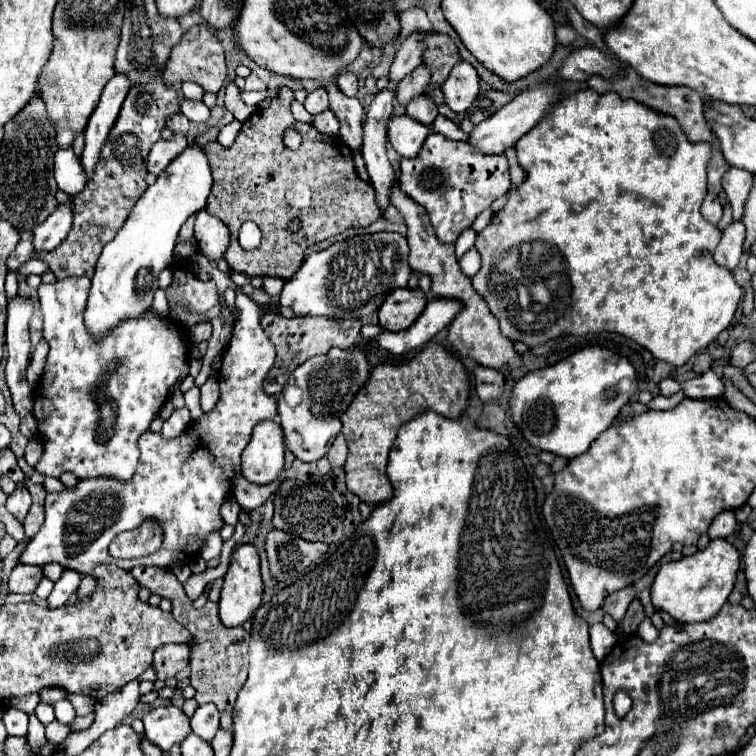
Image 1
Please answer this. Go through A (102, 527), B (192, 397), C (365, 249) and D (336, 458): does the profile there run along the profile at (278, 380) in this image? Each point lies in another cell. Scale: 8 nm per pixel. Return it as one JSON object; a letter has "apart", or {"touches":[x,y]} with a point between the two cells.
{"A":{"touches":[268,372]},"B":"apart","C":{"touches":[319,315]},"D":"apart"}

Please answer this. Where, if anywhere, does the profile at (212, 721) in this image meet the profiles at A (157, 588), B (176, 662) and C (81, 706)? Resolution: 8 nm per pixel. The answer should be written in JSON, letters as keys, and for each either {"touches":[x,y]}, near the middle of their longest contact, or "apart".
{"A":{"touches":[216,709]},"B":"apart","C":"apart"}

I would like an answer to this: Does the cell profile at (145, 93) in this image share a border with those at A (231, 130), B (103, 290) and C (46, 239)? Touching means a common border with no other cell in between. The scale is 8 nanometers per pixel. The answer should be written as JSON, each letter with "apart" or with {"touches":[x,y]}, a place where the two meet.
{"A":"apart","B":{"touches":[118,231]},"C":{"touches":[61,241]}}

